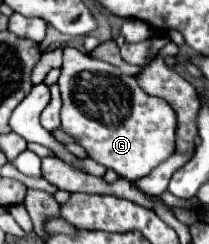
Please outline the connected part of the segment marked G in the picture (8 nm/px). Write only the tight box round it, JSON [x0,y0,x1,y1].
[59,48,177,182]

